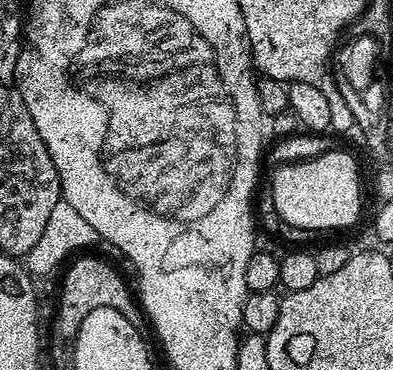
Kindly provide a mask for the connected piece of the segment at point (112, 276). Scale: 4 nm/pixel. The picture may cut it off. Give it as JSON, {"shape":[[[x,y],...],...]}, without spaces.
{"shape":[[[85,253],[74,258],[64,268],[66,271],[65,276],[61,279],[61,296],[57,299],[57,316],[53,319],[53,335],[61,347],[68,348],[72,344],[79,333],[79,325],[83,325],[87,313],[91,313],[95,309],[103,309],[104,307],[115,309],[130,317],[136,316],[136,311],[137,314],[139,311],[138,300],[131,287],[131,292],[129,292],[124,277],[111,264],[104,263],[103,260],[96,259],[95,256],[89,254],[93,253]]]}

